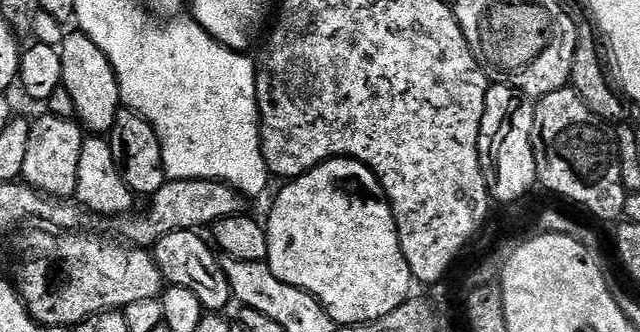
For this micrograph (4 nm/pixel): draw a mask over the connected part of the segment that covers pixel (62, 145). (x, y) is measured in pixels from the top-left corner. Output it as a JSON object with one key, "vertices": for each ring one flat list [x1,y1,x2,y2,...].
{"vertices":[[44,113,44,118,34,119,29,132,29,149,25,151,25,168,22,181,41,194,60,200,75,198,77,164,81,164,81,148,85,131,78,121,58,118]]}

